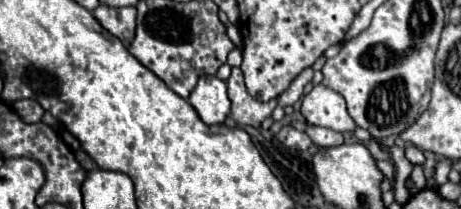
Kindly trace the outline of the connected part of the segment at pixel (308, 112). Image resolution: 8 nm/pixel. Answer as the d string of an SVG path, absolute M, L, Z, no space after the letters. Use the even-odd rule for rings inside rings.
M317 84L301 102L301 114L313 126L331 128L337 132L355 132L357 124L347 114L347 106L341 94Z

